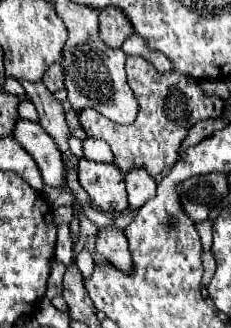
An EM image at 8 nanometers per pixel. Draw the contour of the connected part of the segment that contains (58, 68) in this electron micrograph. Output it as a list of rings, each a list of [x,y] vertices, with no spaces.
[[[53,64],[47,72],[45,72],[45,78],[43,78],[43,84],[51,90],[51,92],[57,92],[57,90],[63,90],[65,84],[63,84],[63,64]]]

